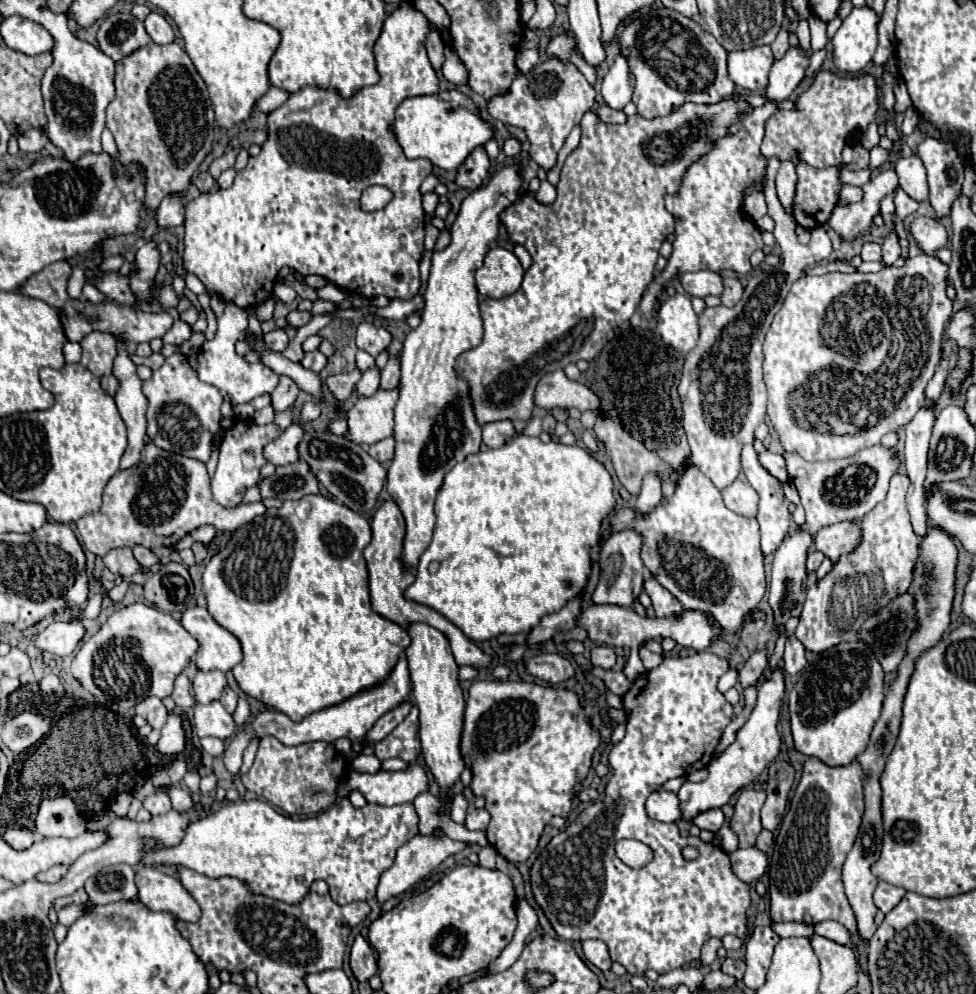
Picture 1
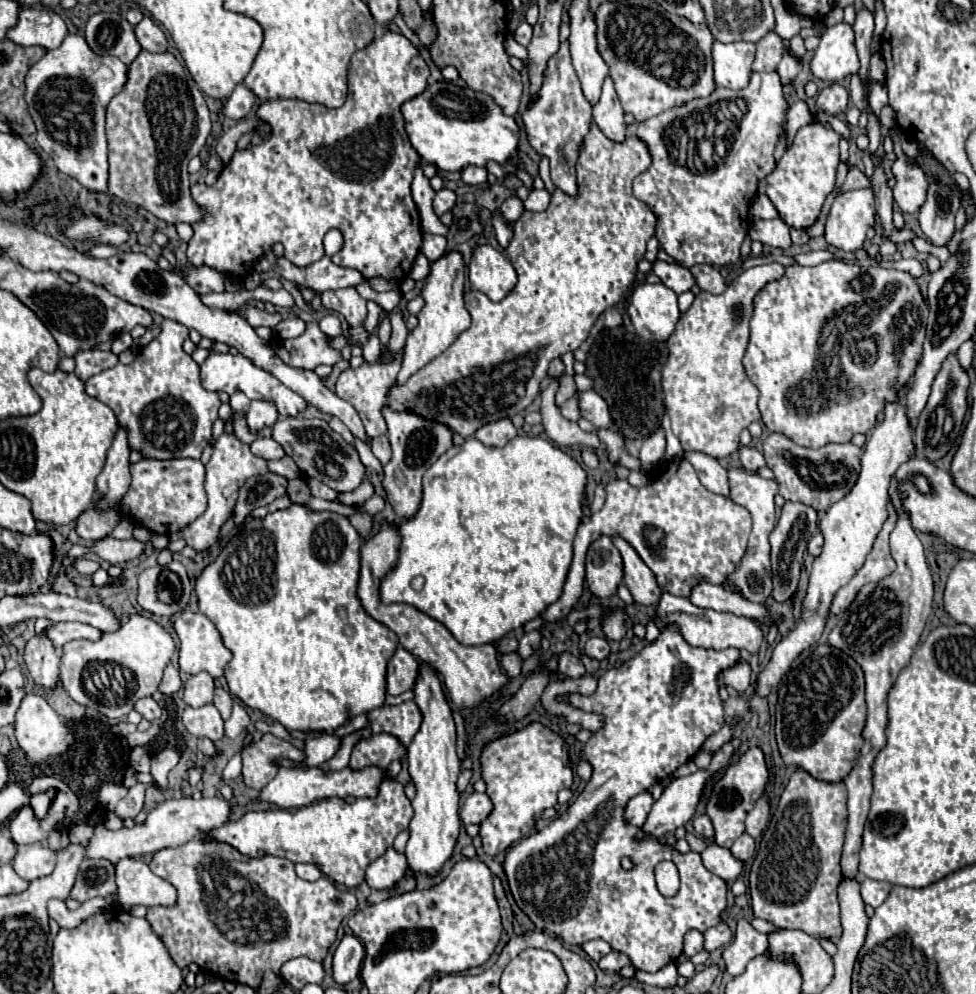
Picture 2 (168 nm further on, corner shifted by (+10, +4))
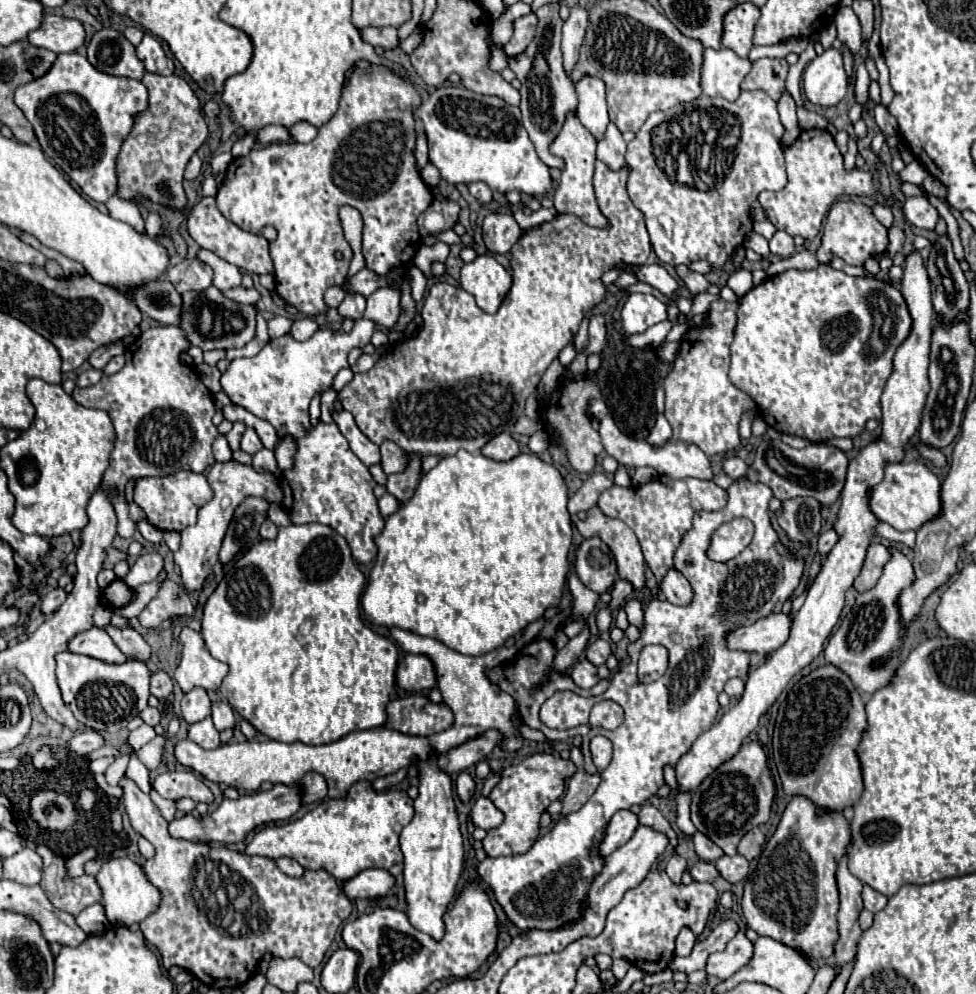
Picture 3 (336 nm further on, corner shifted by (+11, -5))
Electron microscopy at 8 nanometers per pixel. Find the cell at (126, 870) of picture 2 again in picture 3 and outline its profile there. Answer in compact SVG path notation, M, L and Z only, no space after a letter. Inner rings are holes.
M109 857L109 859L105 859L99 873L95 875L95 881L97 881L97 885L101 887L101 893L103 893L101 903L107 911L107 919L113 925L129 927L133 923L141 923L145 917L155 913L159 903L161 903L159 891L149 883L143 869L135 861L131 861L129 857Z

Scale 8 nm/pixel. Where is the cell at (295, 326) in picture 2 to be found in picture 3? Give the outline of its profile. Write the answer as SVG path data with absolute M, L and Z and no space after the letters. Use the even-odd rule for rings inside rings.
M305 317L305 319L297 319L297 321L293 323L291 335L293 335L297 341L305 341L305 339L309 339L317 329L319 329L319 325L315 323L315 319Z

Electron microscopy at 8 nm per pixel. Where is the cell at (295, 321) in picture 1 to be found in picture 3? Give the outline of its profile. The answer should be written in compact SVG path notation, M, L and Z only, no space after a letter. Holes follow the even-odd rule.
M209 287L205 291L187 291L181 295L183 307L181 307L181 321L179 327L183 329L187 341L203 351L211 349L235 349L249 343L255 335L255 307L253 305L241 305L237 301L227 299L217 287Z

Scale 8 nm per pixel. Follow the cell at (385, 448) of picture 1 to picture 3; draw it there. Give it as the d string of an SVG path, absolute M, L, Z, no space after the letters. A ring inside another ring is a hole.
M393 441L381 443L381 465L387 475L405 471L407 463L409 463L409 455L401 447L397 447Z

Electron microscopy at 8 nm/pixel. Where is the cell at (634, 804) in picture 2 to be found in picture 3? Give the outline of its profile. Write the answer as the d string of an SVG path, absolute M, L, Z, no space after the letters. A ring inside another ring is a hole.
M617 811L605 829L603 841L599 843L599 855L607 857L615 849L625 845L633 837L637 825L639 825L637 815L633 815L631 811Z

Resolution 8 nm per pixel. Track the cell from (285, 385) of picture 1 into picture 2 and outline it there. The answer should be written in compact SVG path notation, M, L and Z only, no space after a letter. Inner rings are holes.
M254 400L246 414L246 422L248 422L250 430L260 430L264 426L272 426L276 420L278 420L278 410L268 400Z

